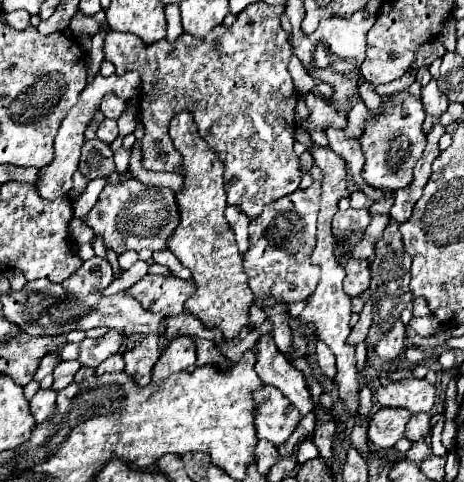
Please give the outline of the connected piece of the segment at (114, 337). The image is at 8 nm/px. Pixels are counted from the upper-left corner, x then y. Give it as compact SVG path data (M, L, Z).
M110 330L104 338L92 340L92 338L84 338L78 346L80 346L80 356L78 362L82 366L92 366L96 368L100 362L104 362L108 356L116 354L118 348L122 344L122 332L118 330Z

